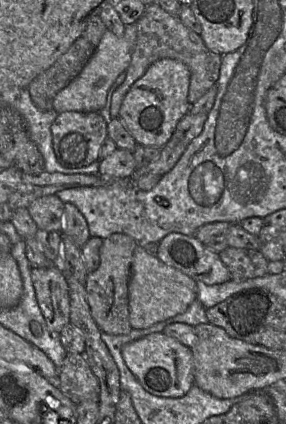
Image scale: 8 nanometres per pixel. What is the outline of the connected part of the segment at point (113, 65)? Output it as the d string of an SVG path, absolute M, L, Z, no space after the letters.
M125 25L123 36L118 37L110 30L106 30L102 39L87 64L79 75L74 78L65 88L60 90L53 100L53 108L60 114L66 111L99 112L106 103L107 93L122 72L126 72L132 50L136 41L137 25Z

